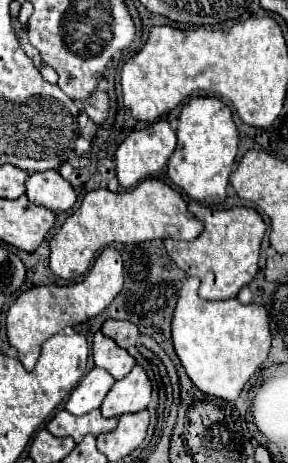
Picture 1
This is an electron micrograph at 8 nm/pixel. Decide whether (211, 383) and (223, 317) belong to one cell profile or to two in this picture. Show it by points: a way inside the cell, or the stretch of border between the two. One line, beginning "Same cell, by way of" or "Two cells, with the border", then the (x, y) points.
Same cell, by way of (224, 351)

